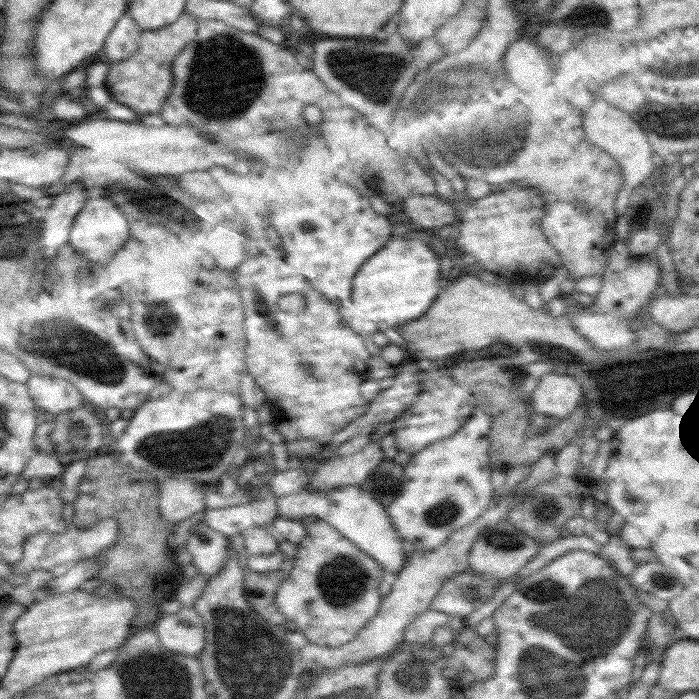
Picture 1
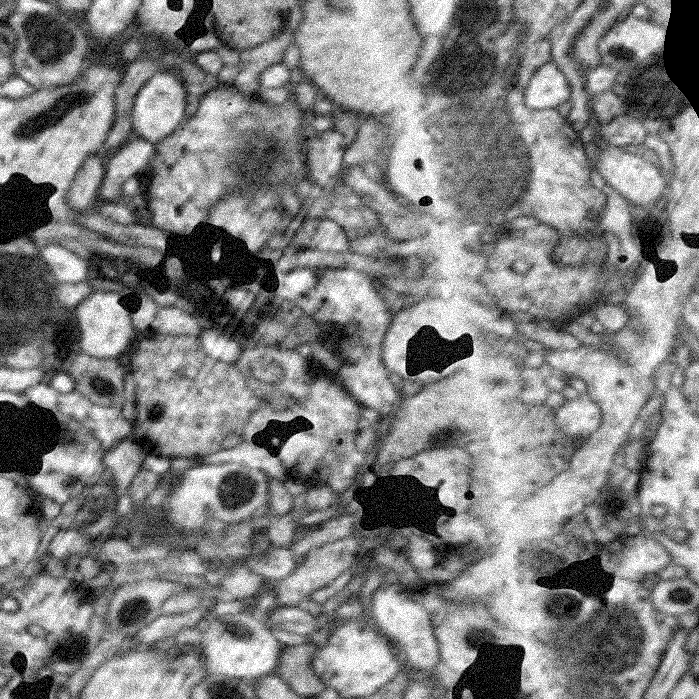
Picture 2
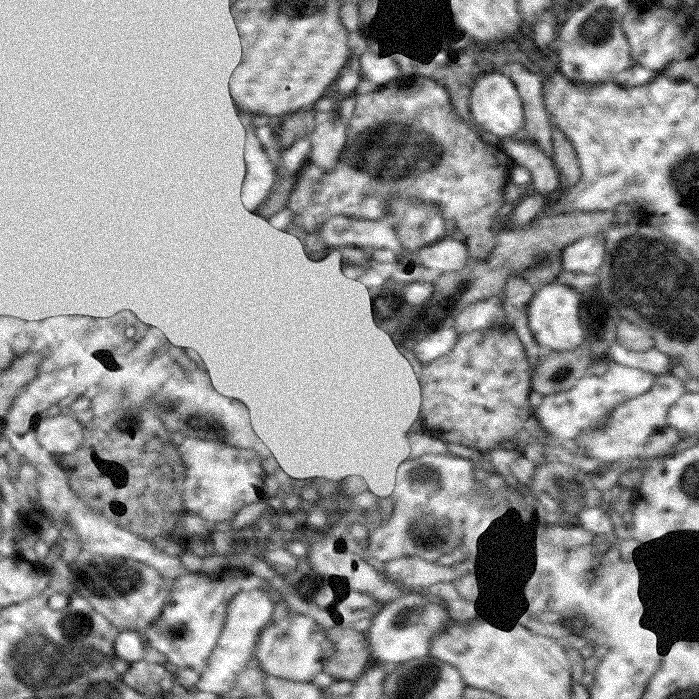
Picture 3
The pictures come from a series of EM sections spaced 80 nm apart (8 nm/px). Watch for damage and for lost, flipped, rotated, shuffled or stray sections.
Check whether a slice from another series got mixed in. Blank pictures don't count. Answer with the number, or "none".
none

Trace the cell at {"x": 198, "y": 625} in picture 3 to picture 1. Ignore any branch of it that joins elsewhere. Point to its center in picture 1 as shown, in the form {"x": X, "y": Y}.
{"x": 464, "y": 594}

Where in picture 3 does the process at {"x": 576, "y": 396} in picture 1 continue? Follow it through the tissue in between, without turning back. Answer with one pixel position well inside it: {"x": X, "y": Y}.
{"x": 61, "y": 434}

